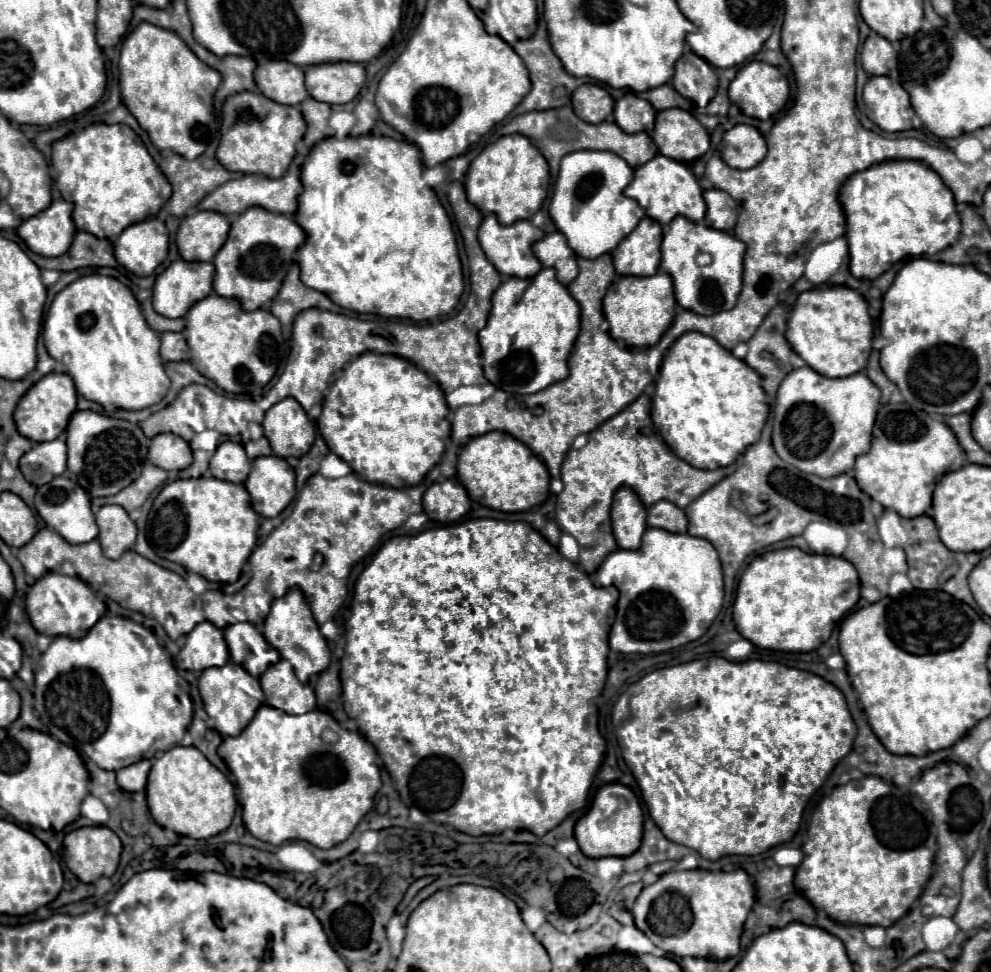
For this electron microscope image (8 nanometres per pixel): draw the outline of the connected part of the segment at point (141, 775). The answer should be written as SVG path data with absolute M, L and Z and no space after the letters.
M144 759L144 761L138 761L136 765L128 765L128 767L120 769L120 771L116 771L118 785L124 791L130 791L130 793L144 791L146 779L148 779L148 773L150 773L150 767L152 767L152 763L148 759Z

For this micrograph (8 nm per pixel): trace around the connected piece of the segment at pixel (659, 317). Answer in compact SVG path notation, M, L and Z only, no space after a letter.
M658 271L650 277L618 277L606 297L604 297L604 315L610 323L610 335L616 341L622 341L626 347L652 347L660 341L664 331L674 319L676 299L672 277Z

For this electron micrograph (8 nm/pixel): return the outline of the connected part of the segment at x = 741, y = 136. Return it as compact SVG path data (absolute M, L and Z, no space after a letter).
M736 125L724 133L720 145L722 159L734 169L750 169L766 155L766 141L752 125Z

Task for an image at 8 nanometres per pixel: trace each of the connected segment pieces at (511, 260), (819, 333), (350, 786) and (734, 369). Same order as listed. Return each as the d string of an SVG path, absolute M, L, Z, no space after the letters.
M488 215L484 217L480 229L478 229L478 241L488 257L488 261L496 267L498 273L508 275L508 277L518 277L518 279L532 279L540 269L540 261L534 257L532 253L532 243L536 243L540 237L544 237L544 233L540 229L536 229L530 221L516 221L512 225L500 225L496 215Z
M816 287L798 295L790 313L786 339L792 349L820 375L848 377L866 369L872 351L874 325L866 299L850 287Z
M262 705L240 735L222 741L218 755L236 779L236 798L242 807L246 829L272 845L306 841L320 849L330 849L342 843L372 809L374 795L382 785L374 745L364 735L342 729L332 715L318 709L304 715L288 715L270 705Z
M698 331L684 333L668 349L660 375L655 381L652 397L652 421L660 431L666 445L686 463L698 469L718 469L736 461L740 453L760 439L760 431L768 417L766 393L762 389L760 375L748 367L742 359L736 359L716 339Z

